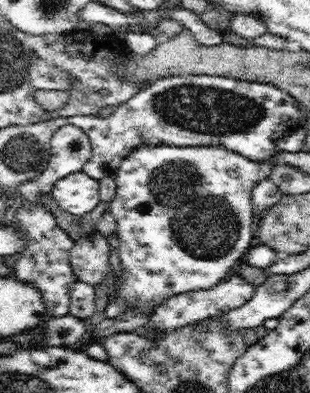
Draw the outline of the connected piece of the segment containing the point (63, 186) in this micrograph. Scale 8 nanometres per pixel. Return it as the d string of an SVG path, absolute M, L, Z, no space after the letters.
M84 171L72 172L56 181L51 195L59 208L81 217L98 206L99 181L88 176Z

